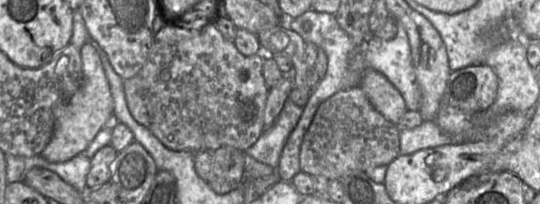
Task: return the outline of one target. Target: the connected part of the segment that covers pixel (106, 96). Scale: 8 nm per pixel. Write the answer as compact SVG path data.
M87 41L80 49L83 70L83 83L78 91L66 102L57 104L53 109L54 132L51 140L41 152L49 162L65 162L84 152L97 133L112 123L113 98L110 85L100 56L92 41Z

